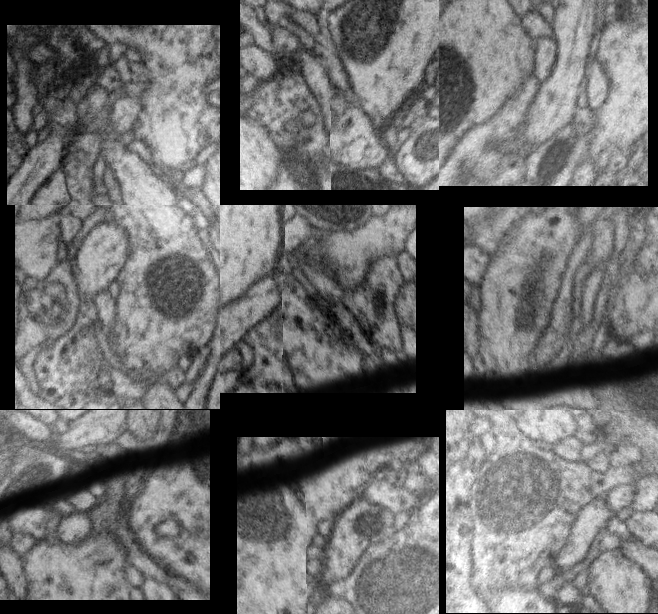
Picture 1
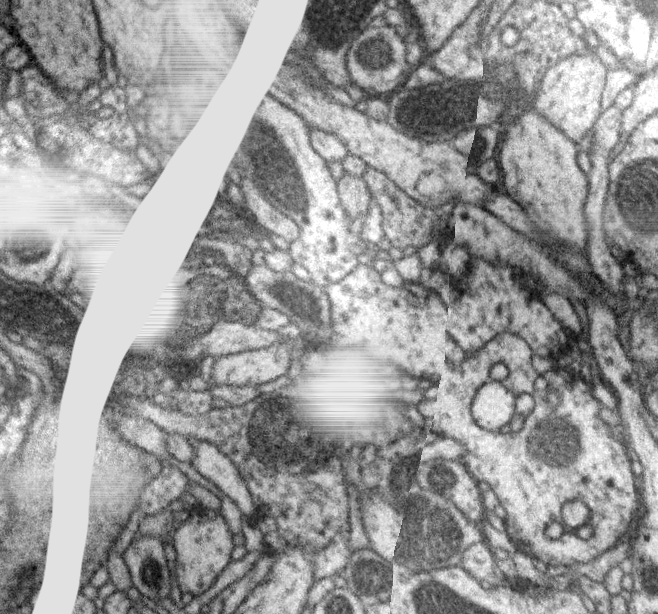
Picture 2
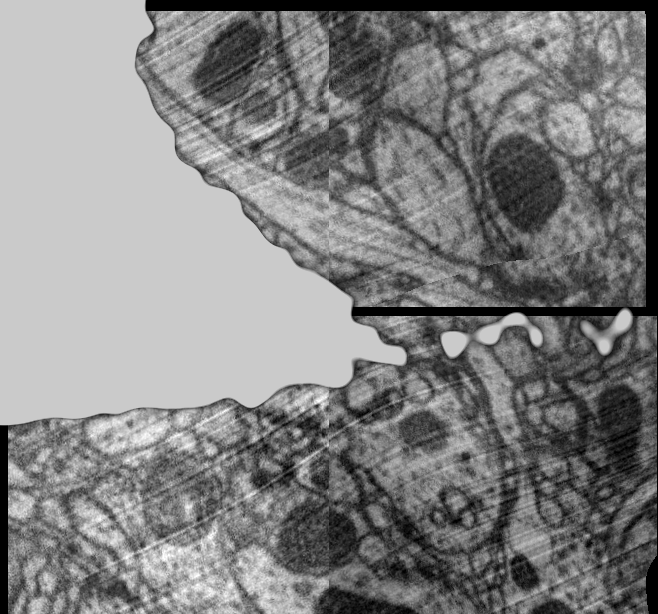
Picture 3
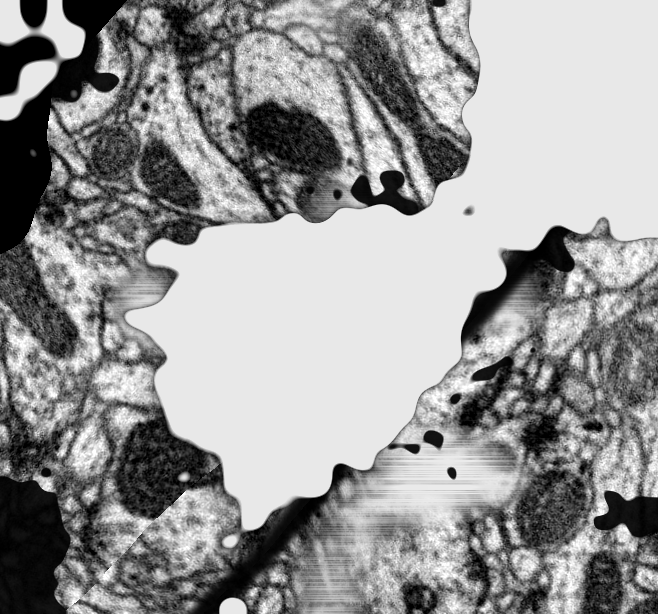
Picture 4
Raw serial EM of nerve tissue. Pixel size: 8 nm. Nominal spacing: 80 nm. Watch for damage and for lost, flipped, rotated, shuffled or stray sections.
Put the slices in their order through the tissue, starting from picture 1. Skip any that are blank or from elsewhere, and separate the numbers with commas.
1, 2, 3, 4

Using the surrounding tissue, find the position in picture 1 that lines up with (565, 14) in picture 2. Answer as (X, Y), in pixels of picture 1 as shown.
(255, 87)

